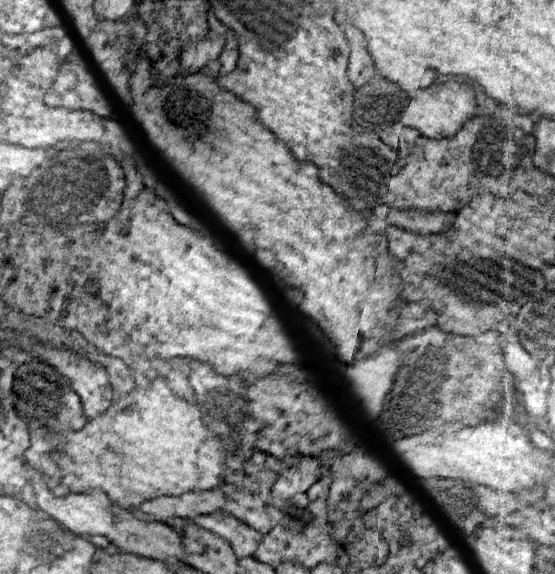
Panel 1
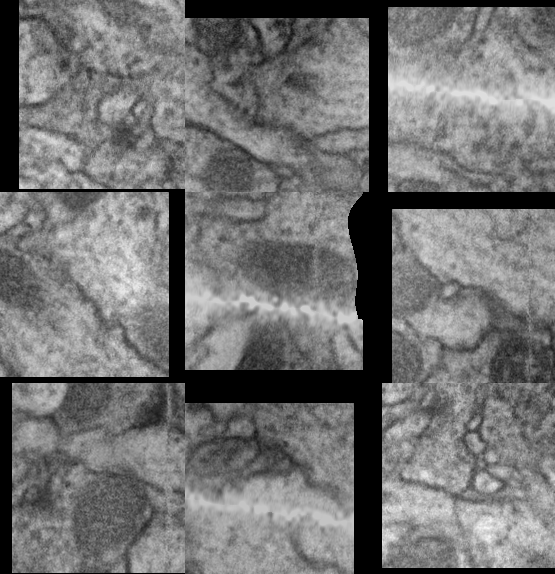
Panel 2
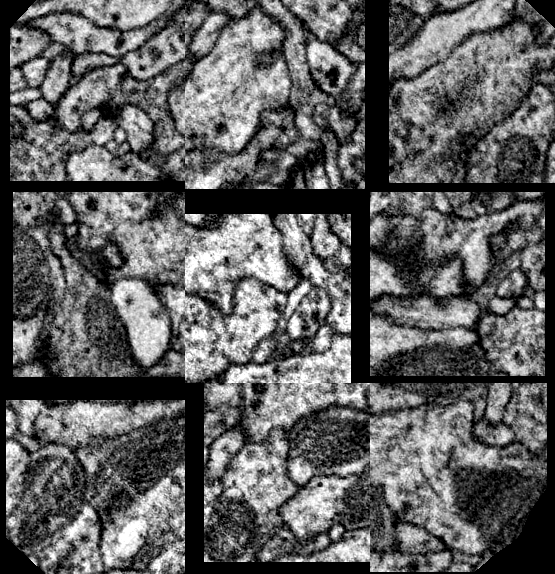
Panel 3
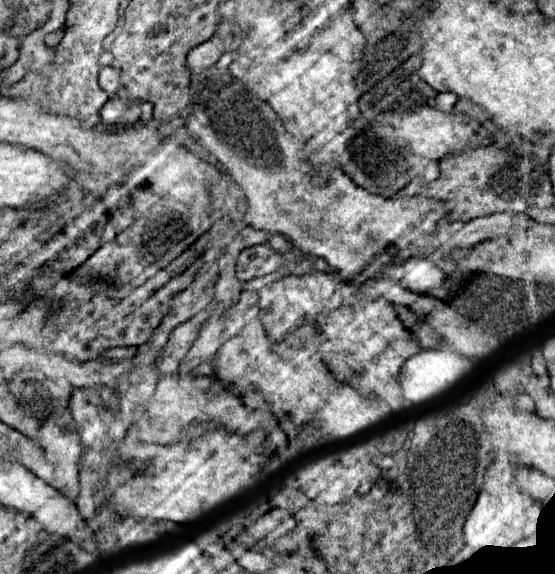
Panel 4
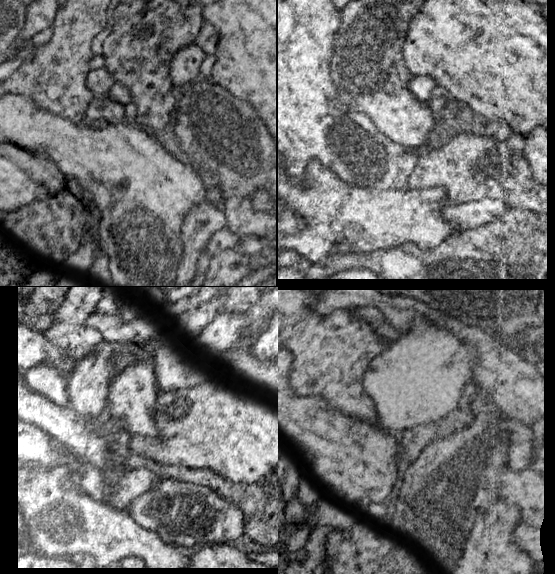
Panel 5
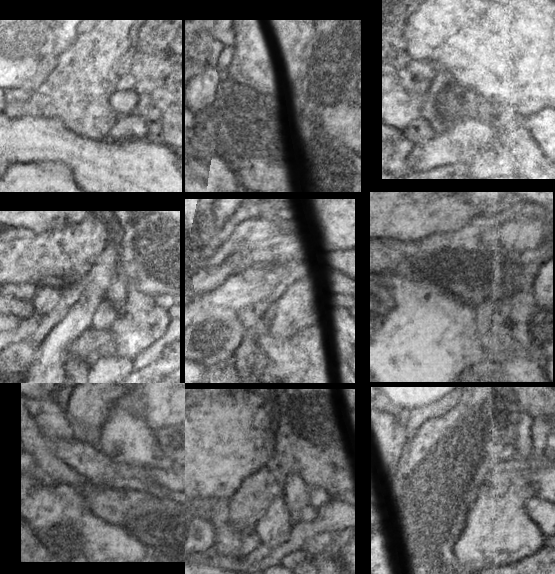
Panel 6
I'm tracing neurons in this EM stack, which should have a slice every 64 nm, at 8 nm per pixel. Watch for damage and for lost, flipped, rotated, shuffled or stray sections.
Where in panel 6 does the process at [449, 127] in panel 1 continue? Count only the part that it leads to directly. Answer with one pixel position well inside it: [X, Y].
[345, 59]

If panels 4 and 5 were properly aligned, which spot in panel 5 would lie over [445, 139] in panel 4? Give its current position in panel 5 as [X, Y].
[423, 124]

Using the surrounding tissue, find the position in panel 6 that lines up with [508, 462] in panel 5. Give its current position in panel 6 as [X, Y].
[509, 439]

